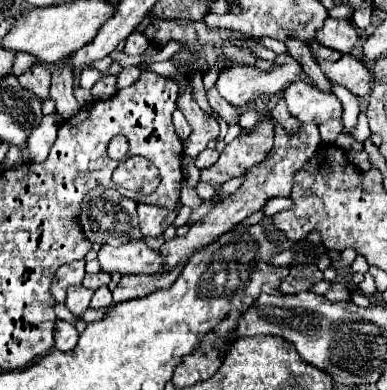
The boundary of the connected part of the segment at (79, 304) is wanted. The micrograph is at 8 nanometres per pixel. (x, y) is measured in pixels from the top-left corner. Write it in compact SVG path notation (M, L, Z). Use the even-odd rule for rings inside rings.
M72 285L72 287L68 287L68 297L66 297L66 303L64 305L74 315L80 315L80 313L84 313L88 309L92 295L94 295L92 289L86 289L82 285Z

